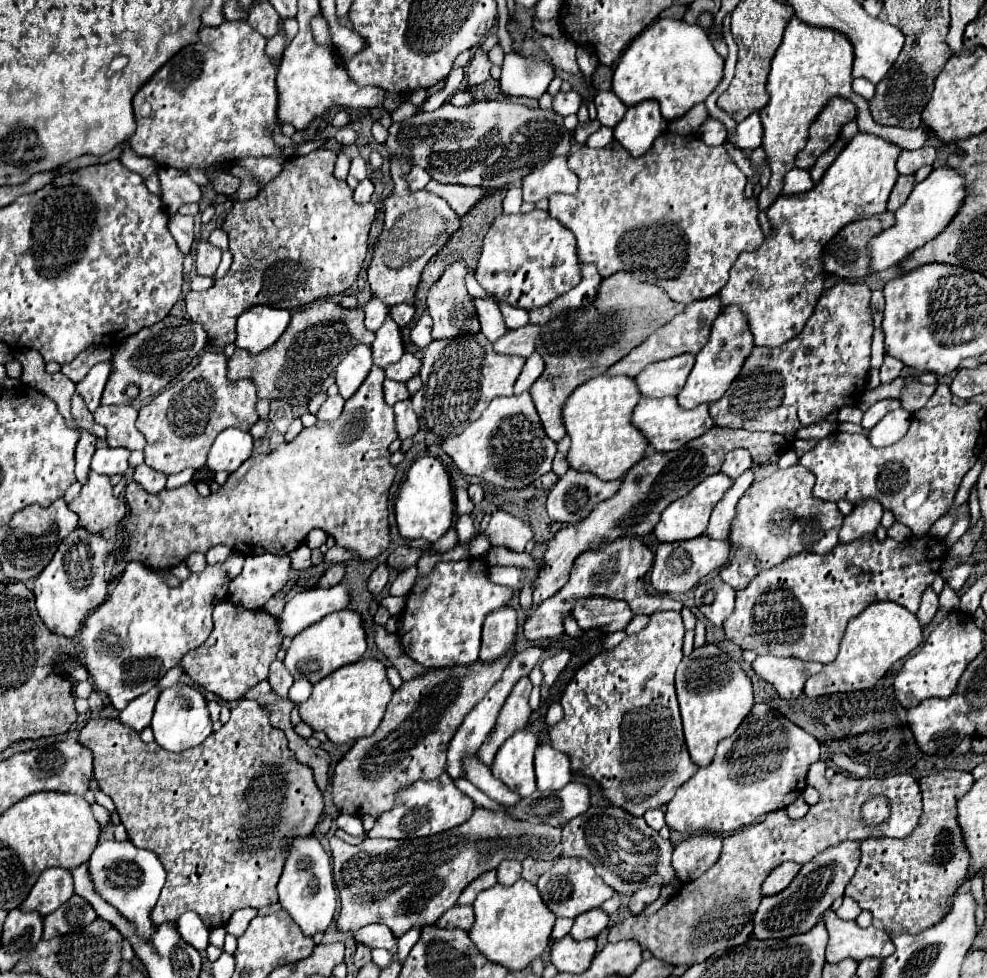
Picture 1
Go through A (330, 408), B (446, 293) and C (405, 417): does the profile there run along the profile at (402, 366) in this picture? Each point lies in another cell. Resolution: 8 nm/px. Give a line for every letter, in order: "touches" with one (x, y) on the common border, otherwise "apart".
A: apart
B: apart
C: apart

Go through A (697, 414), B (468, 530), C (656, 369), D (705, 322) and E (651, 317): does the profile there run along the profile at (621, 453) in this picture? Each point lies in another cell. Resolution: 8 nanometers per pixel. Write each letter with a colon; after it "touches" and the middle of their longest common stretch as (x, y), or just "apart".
A: touches (634, 426)
B: apart
C: touches (636, 387)
D: touches (620, 374)
E: touches (570, 394)

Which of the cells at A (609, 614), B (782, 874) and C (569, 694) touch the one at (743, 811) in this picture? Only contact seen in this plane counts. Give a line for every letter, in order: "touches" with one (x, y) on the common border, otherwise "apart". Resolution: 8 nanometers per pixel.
A: apart
B: apart
C: touches (682, 783)

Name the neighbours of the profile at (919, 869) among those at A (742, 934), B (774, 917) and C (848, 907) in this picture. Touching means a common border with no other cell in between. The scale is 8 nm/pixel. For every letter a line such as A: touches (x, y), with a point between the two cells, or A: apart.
A: touches (912, 830)
B: touches (855, 869)
C: touches (854, 901)

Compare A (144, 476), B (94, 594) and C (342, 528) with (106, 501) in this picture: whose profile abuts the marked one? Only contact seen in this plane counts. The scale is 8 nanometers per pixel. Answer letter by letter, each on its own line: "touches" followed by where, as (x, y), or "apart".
A: apart
B: touches (88, 529)
C: touches (126, 504)

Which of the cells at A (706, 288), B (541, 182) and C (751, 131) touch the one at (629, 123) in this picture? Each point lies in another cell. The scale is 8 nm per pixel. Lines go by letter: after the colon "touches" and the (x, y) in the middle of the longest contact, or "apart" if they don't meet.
A: touches (643, 153)
B: apart
C: apart

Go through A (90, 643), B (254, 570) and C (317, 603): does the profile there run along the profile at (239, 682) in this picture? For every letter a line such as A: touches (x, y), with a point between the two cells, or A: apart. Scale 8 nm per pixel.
A: touches (210, 632)
B: touches (242, 606)
C: touches (277, 630)

